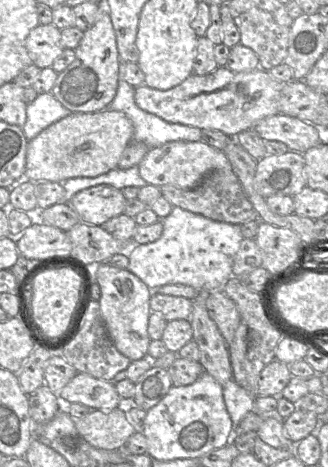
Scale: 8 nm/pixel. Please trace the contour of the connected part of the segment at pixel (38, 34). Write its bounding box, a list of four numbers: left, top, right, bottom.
[25,23,65,69]

